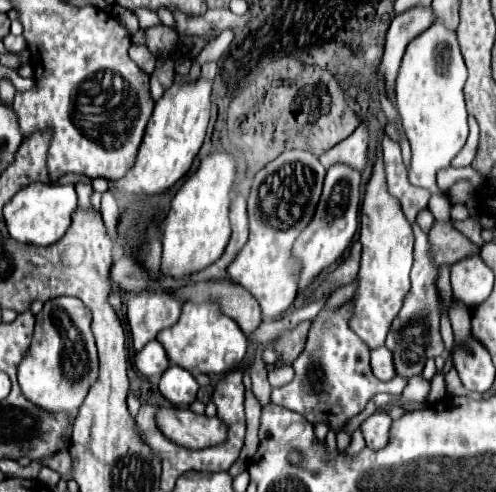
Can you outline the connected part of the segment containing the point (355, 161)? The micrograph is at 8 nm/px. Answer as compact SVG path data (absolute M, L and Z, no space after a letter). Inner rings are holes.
M360 125L350 137L346 137L344 141L340 141L332 149L328 149L320 157L320 161L326 169L336 163L344 163L344 165L350 165L350 167L362 171L368 163L368 143L370 143L368 127Z

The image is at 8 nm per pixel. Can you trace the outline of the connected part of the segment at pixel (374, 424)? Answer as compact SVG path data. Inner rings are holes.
M374 413L372 417L368 417L360 427L364 431L366 447L382 449L390 439L390 427L392 427L392 419L386 413Z

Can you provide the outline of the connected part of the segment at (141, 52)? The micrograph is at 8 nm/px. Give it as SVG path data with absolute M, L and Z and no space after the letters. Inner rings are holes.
M132 47L132 49L130 49L130 57L140 65L142 71L146 71L148 75L152 75L152 71L154 71L154 67L156 67L156 57L154 57L146 47L142 47L142 49Z

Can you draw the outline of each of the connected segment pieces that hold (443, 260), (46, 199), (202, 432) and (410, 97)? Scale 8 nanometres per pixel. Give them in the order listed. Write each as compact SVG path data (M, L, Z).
M434 223L428 237L430 237L432 249L434 249L436 265L456 263L456 261L480 251L470 239L466 239L460 231L456 231L452 225L446 225L446 223Z
M32 183L20 189L10 203L4 205L4 221L10 231L10 237L28 243L28 245L52 245L72 223L72 213L76 209L76 191L74 185L58 185L58 183Z
M162 407L156 419L160 431L182 447L190 449L214 447L218 443L224 443L228 437L228 427L222 419L194 415L190 409Z
M434 23L408 45L396 79L398 111L412 147L408 179L414 187L424 187L432 195L450 197L450 191L442 191L436 185L436 173L450 167L450 161L458 155L468 137L466 105L462 93L464 81L466 65L460 55L454 31L448 31L444 25Z

